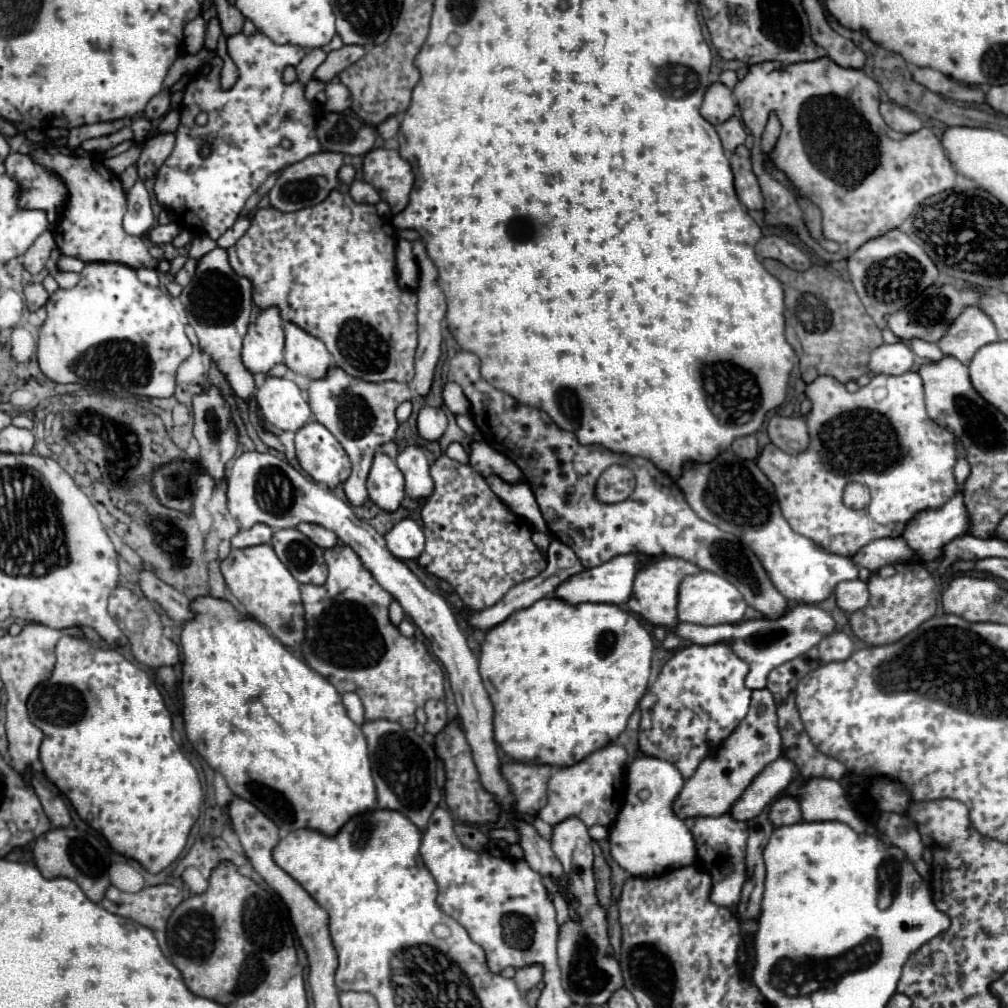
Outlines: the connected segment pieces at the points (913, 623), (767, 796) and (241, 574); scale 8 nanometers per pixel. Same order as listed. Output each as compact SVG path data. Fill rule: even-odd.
M894 563L872 573L868 579L870 601L864 609L850 615L852 633L868 645L888 645L912 633L920 623L936 613L938 585L934 575L920 563Z
M780 757L772 761L744 791L744 795L732 805L730 815L736 821L746 821L750 815L758 815L768 803L772 803L782 789L792 781L796 773L796 765L788 757Z
M256 545L246 549L234 549L220 565L224 581L232 595L238 599L242 609L262 623L270 633L282 641L286 647L298 649L304 643L304 631L306 631L306 619L304 619L304 607L300 599L300 583L292 577L292 573L286 569L286 565L276 557L274 549L270 545Z

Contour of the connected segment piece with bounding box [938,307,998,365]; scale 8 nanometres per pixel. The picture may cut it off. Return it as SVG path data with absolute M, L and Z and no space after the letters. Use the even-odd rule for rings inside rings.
M966 307L950 325L948 333L938 341L938 347L944 355L970 365L974 353L996 339L998 333L992 319L984 315L978 307Z

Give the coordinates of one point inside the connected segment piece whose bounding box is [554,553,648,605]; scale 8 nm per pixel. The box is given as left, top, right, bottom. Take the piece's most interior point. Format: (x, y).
(611, 582)

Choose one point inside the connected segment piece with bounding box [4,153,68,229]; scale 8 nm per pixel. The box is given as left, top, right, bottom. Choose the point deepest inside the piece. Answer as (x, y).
(39, 189)

